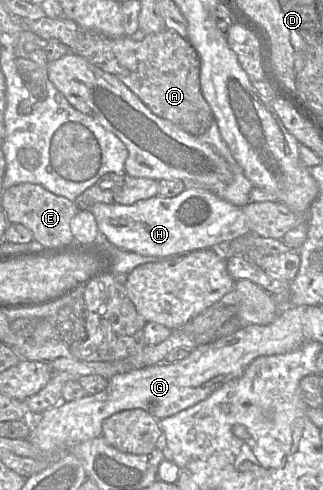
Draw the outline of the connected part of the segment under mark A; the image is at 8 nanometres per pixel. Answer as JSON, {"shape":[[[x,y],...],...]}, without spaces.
{"shape":[[[46,16],[35,20],[22,20],[24,30],[31,31],[45,41],[56,39],[66,45],[69,52],[85,58],[89,63],[114,75],[123,82],[155,115],[166,119],[194,136],[200,136],[209,128],[214,119],[213,112],[200,88],[200,59],[187,38],[176,31],[165,29],[146,36],[141,41],[131,37],[110,38],[101,33],[87,30],[75,21],[62,17],[51,19]]]}

